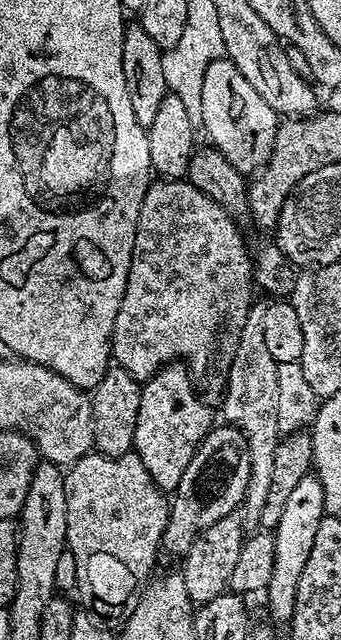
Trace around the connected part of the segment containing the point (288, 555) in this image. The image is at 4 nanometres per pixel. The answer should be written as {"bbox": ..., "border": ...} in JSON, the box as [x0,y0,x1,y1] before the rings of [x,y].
{"bbox":[266,475,325,622],"border":[[[314,475],[304,477],[288,497],[274,530],[274,571],[266,590],[268,609],[276,621],[291,622],[294,599],[298,595],[298,579],[302,579],[302,567],[310,559],[310,547],[314,547],[314,535],[318,535],[318,523],[325,516],[322,483]]]}

